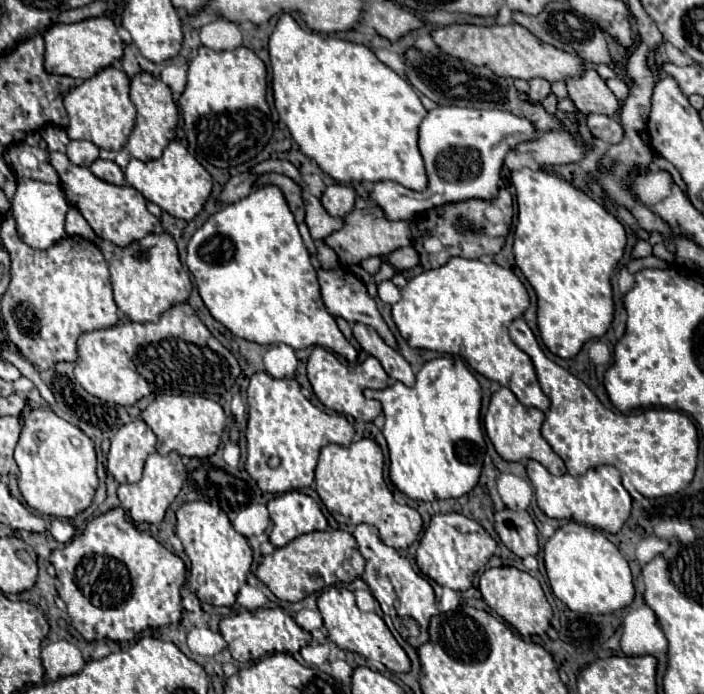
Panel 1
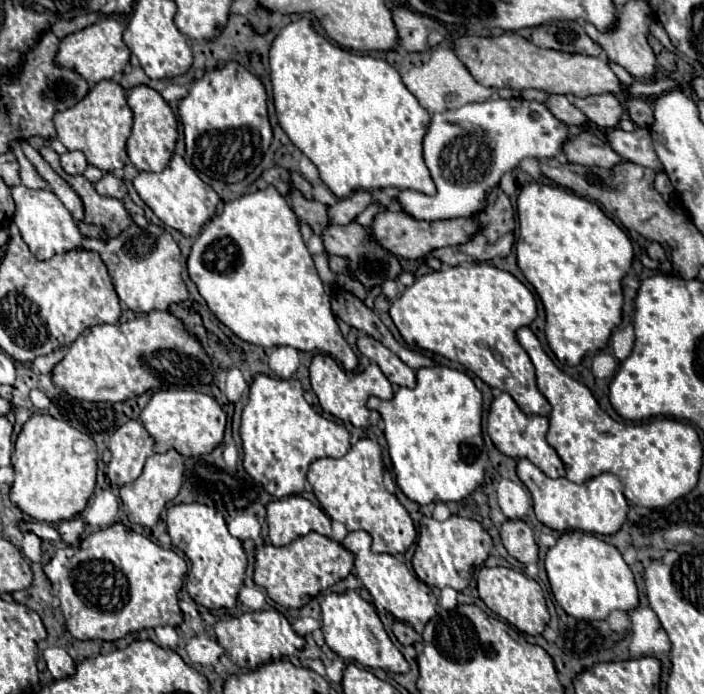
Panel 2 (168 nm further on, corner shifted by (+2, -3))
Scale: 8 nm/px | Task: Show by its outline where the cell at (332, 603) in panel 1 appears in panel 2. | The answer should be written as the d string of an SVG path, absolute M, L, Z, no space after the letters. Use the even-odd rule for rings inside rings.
M331 593L321 603L321 621L323 621L323 637L325 643L343 659L355 659L357 663L371 669L385 669L391 673L407 673L409 663L401 655L401 651L389 639L379 615L373 605L369 605L359 593Z

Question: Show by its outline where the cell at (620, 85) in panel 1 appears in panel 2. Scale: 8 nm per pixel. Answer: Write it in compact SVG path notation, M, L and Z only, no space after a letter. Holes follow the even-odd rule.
M629 99L627 101L627 109L631 115L631 121L641 127L641 129L649 129L653 125L653 107L643 101L643 99Z

